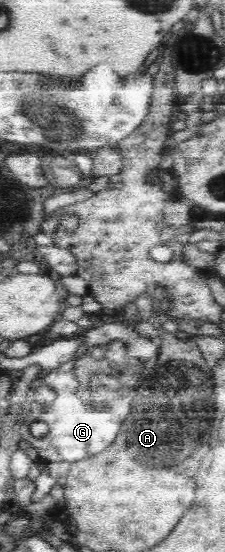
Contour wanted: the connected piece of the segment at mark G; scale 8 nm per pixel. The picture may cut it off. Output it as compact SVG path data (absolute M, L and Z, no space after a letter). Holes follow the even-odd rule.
M110 320L104 324L80 329L74 337L78 340L74 359L53 368L43 378L33 380L32 386L44 383L54 388L54 402L49 404L50 408L42 409L27 398L26 402L30 402L31 409L18 428L21 437L30 442L42 462L74 462L84 455L107 447L116 438L120 424L128 414L128 400L134 398L134 384L142 384L142 380L149 374L148 370L154 367L160 352L161 337L152 338L142 334L132 320ZM38 420L49 426L49 433L44 438L36 438L29 431L29 425Z

